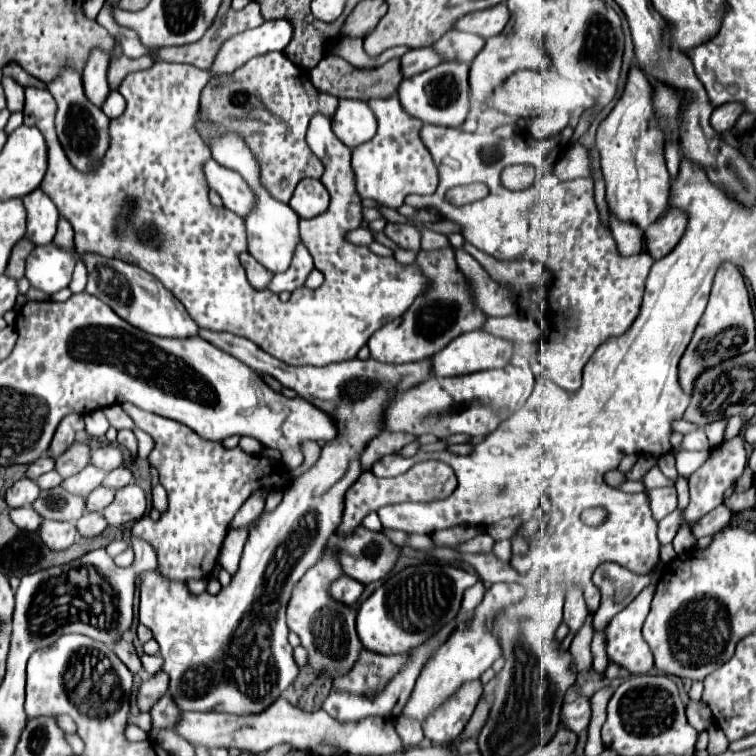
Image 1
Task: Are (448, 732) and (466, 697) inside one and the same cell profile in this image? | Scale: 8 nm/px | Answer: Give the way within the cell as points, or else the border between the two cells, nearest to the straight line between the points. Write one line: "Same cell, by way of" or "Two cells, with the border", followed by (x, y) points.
Same cell, by way of (449, 726)

